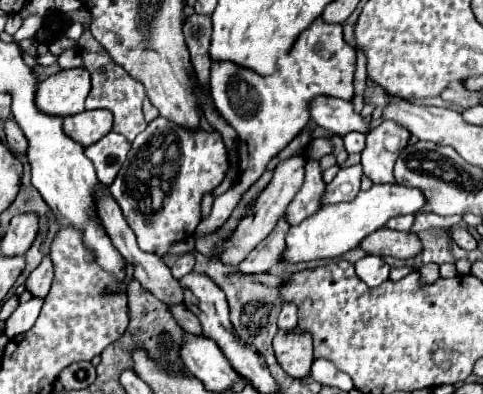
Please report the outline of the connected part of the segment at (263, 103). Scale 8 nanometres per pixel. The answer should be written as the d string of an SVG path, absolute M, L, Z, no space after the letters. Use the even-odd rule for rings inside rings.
M317 19L309 31L293 45L293 51L281 59L277 75L261 77L255 71L245 71L235 63L211 65L211 97L219 115L235 129L238 137L237 152L240 176L223 195L215 199L213 211L197 225L195 237L215 233L231 217L241 197L265 173L269 161L285 149L311 121L309 105L317 95L331 95L353 101L353 75L355 75L355 49L345 43L341 25L325 25Z

